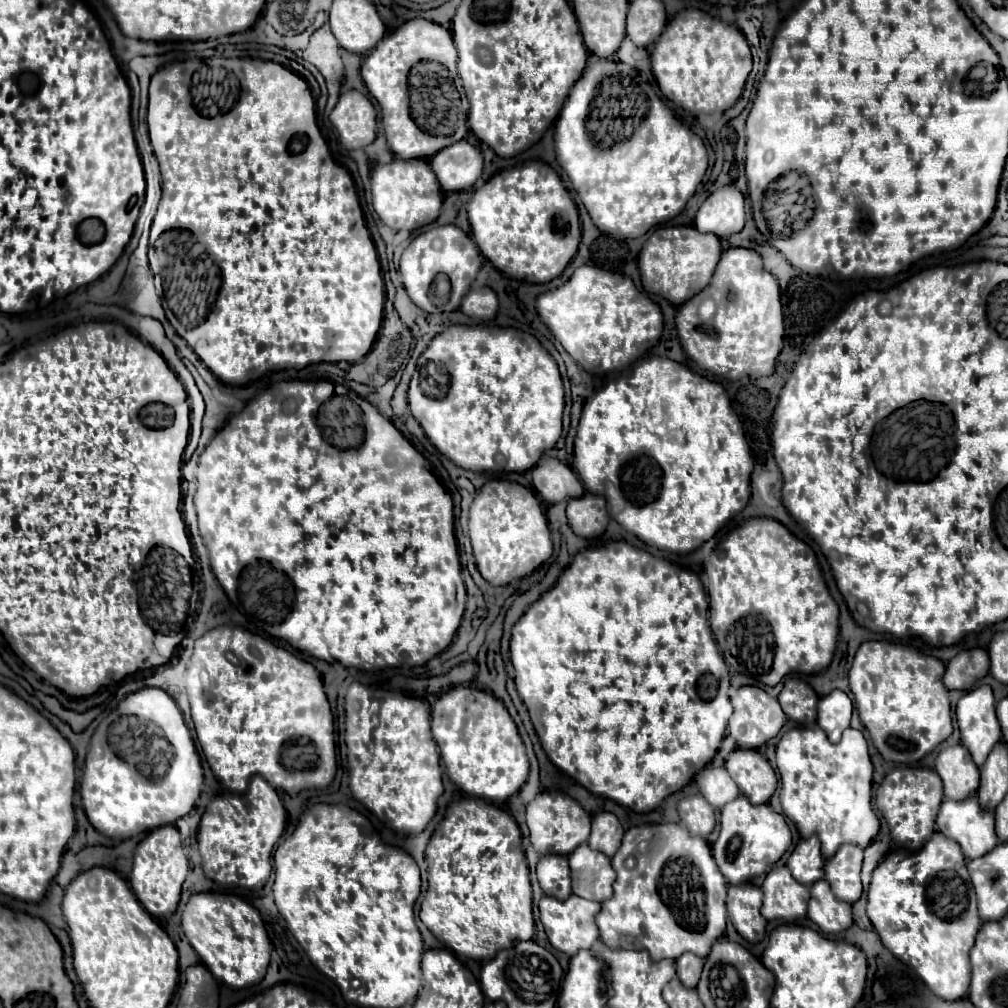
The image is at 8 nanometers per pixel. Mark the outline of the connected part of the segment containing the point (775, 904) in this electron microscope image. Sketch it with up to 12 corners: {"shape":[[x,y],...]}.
{"shape":[[787,866],[773,868],[761,886],[767,920],[807,914],[809,888]]}

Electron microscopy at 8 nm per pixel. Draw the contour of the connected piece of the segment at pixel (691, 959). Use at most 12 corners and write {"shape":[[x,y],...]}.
{"shape":[[691,952],[677,958],[677,976],[683,986],[695,988],[703,958]]}

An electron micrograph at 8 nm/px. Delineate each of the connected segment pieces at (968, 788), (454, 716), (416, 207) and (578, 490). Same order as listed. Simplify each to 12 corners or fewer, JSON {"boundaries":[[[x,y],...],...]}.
{"boundaries":[[[963,744],[941,750],[935,772],[945,796],[977,792],[977,770]],[[445,692],[431,732],[447,776],[505,802],[529,776],[505,704]],[[424,158],[371,174],[375,212],[393,230],[431,224],[443,203]],[[541,456],[533,486],[545,502],[583,496],[575,472]]]}

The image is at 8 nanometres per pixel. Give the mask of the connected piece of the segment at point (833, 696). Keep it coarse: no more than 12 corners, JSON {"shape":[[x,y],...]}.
{"shape":[[833,690],[817,704],[817,724],[837,744],[853,702]]}

